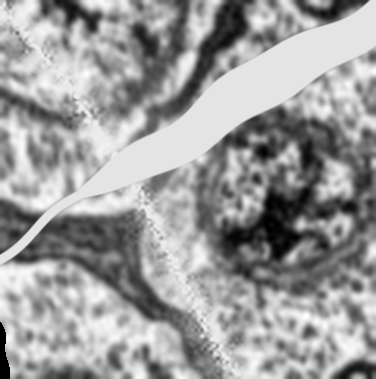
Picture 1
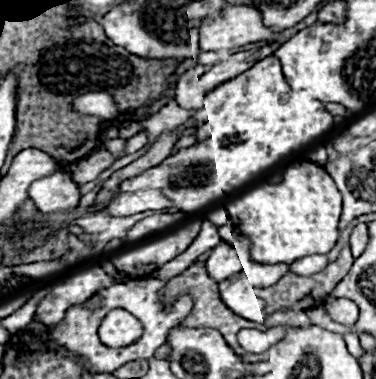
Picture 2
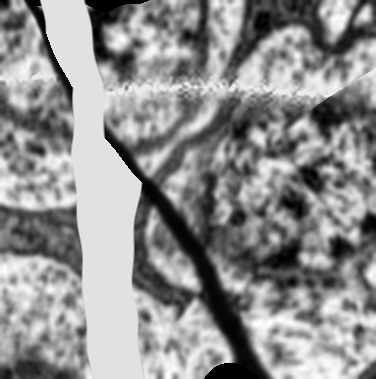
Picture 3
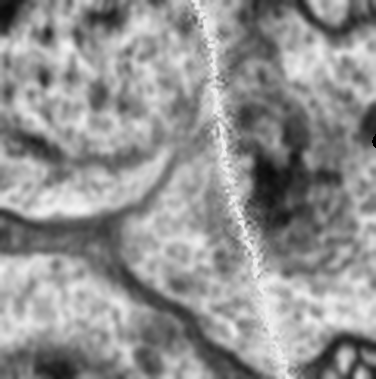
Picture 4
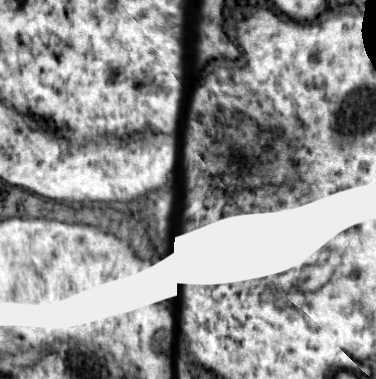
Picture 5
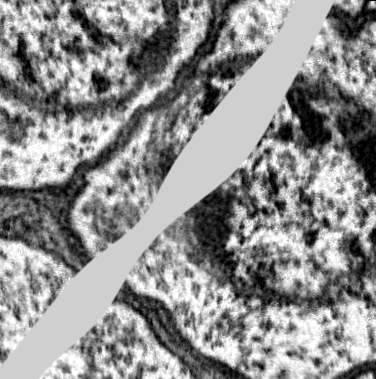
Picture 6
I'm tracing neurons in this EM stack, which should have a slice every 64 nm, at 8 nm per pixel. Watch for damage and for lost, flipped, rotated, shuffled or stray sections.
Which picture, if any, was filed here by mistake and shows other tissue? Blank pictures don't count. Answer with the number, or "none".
2

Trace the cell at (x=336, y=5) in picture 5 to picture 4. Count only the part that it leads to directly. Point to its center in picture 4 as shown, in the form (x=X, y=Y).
(x=362, y=9)

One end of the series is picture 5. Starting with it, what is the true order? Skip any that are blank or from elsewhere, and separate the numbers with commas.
5, 4, 1, 3, 6

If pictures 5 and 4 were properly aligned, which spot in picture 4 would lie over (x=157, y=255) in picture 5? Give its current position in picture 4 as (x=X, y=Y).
(x=127, y=273)

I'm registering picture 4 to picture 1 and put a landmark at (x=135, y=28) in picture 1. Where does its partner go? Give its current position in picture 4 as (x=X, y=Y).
(x=162, y=66)

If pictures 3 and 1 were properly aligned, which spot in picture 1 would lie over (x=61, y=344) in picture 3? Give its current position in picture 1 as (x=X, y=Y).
(x=94, y=374)

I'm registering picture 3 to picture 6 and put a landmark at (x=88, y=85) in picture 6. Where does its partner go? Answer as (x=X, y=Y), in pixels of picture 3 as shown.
(x=130, y=115)

